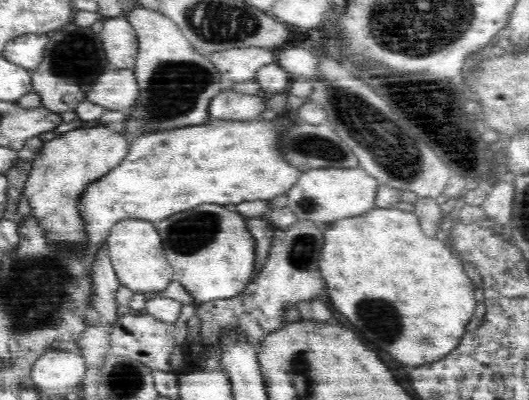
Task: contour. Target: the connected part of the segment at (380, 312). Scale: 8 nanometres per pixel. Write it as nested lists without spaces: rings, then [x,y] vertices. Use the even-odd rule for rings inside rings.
[[[390,207],[332,222],[325,227],[319,259],[320,276],[326,281],[332,307],[356,327],[368,345],[402,365],[412,366],[440,361],[440,357],[452,354],[467,332],[466,325],[477,306],[475,286],[464,273],[462,260],[456,259],[440,239],[424,235],[418,221],[414,213]]]

